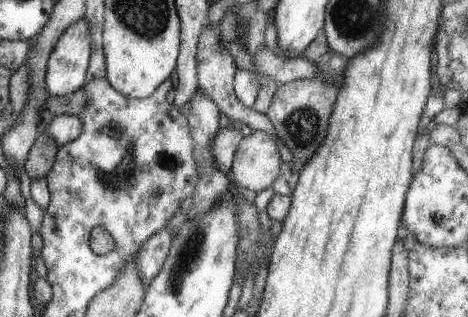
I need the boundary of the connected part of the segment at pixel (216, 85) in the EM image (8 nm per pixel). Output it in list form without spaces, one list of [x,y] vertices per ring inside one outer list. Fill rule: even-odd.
[[[217,24],[216,25],[203,25],[201,33],[199,35],[199,41],[197,41],[197,53],[195,59],[197,59],[196,71],[197,71],[197,89],[207,95],[213,103],[217,104],[219,111],[223,113],[226,120],[232,120],[235,124],[245,124],[251,130],[265,131],[269,135],[276,135],[271,121],[267,118],[267,115],[258,113],[257,111],[247,109],[241,105],[241,101],[235,98],[233,93],[233,81],[236,66],[234,65],[233,57],[229,53],[223,51],[223,47],[219,45],[219,39],[217,39]]]

